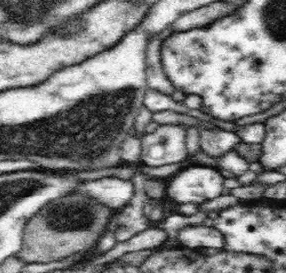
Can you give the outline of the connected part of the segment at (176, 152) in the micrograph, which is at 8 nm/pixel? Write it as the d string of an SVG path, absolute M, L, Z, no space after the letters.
M161 123L154 133L142 139L137 165L160 167L186 160L188 155L188 129L186 125Z

